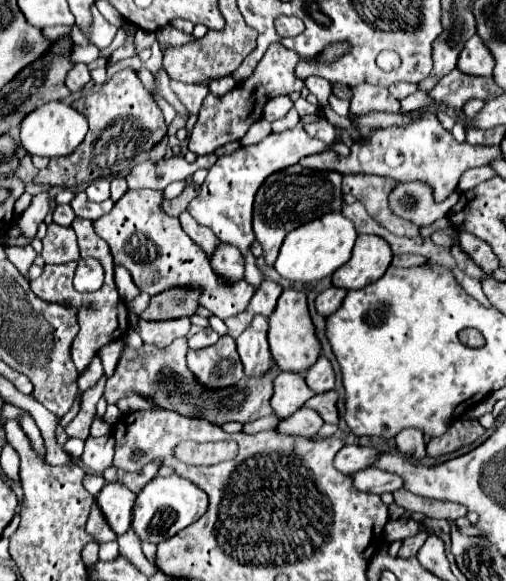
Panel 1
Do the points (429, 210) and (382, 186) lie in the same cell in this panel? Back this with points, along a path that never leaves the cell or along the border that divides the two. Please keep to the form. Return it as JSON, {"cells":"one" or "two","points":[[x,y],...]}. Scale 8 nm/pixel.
{"cells":"two","points":[[398,182],[397,187],[389,195],[390,208],[398,216],[412,221],[420,228]]}

